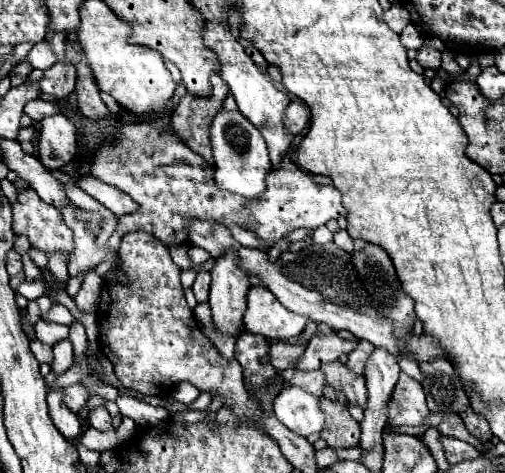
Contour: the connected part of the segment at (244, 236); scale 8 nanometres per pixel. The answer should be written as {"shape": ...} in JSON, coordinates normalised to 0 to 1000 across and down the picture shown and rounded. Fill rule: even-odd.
{"shape":[[[453,476],[453,488],[457,488],[457,497],[461,497],[477,518],[505,522],[505,526],[521,526],[521,531],[533,526],[533,522],[505,497],[505,493],[493,493],[489,484],[473,484],[469,476]]]}

